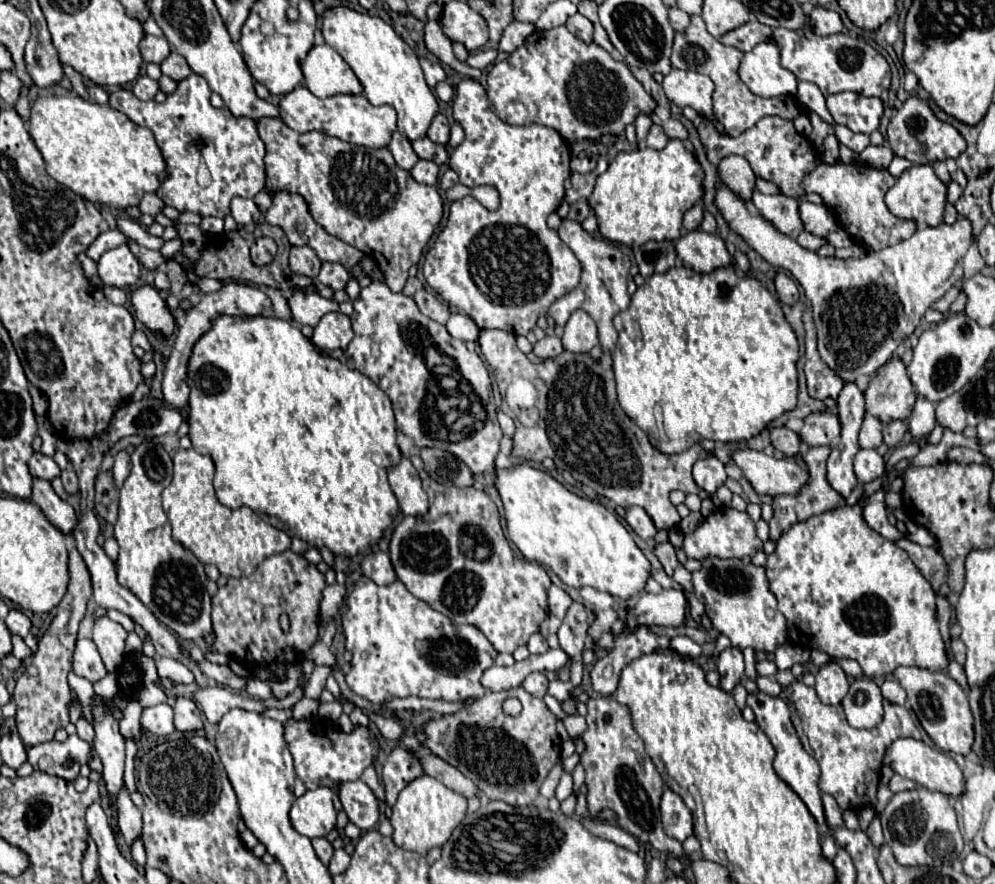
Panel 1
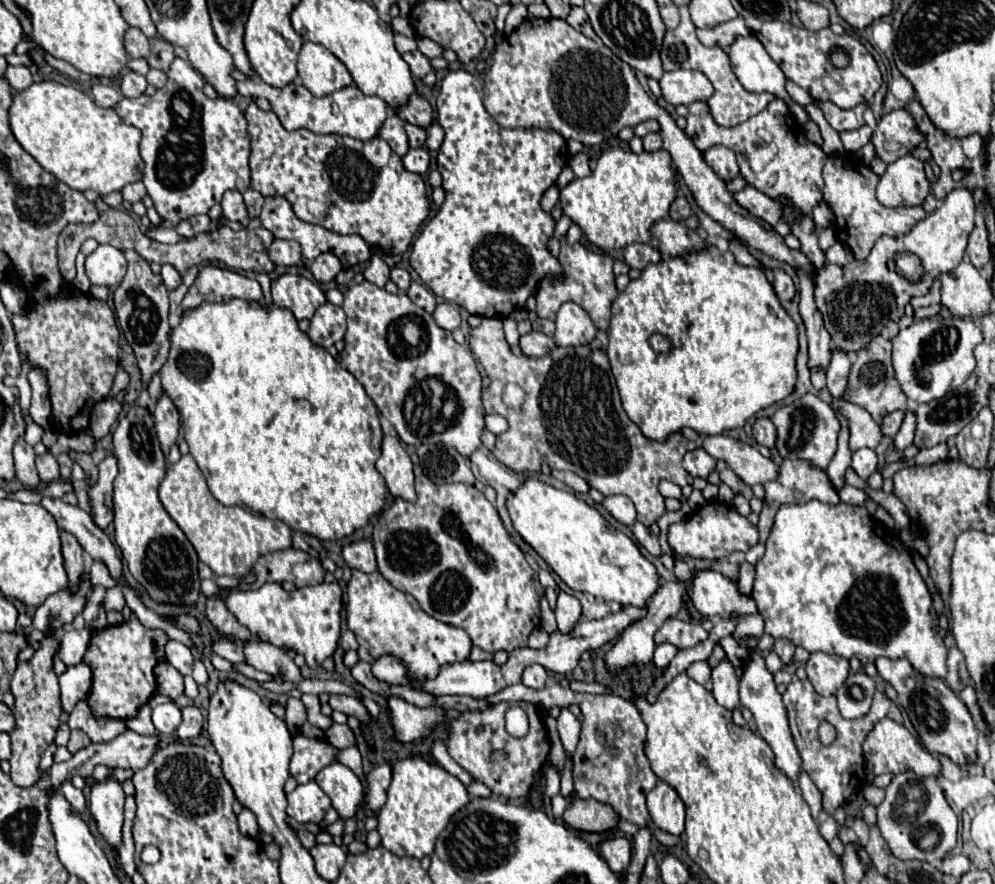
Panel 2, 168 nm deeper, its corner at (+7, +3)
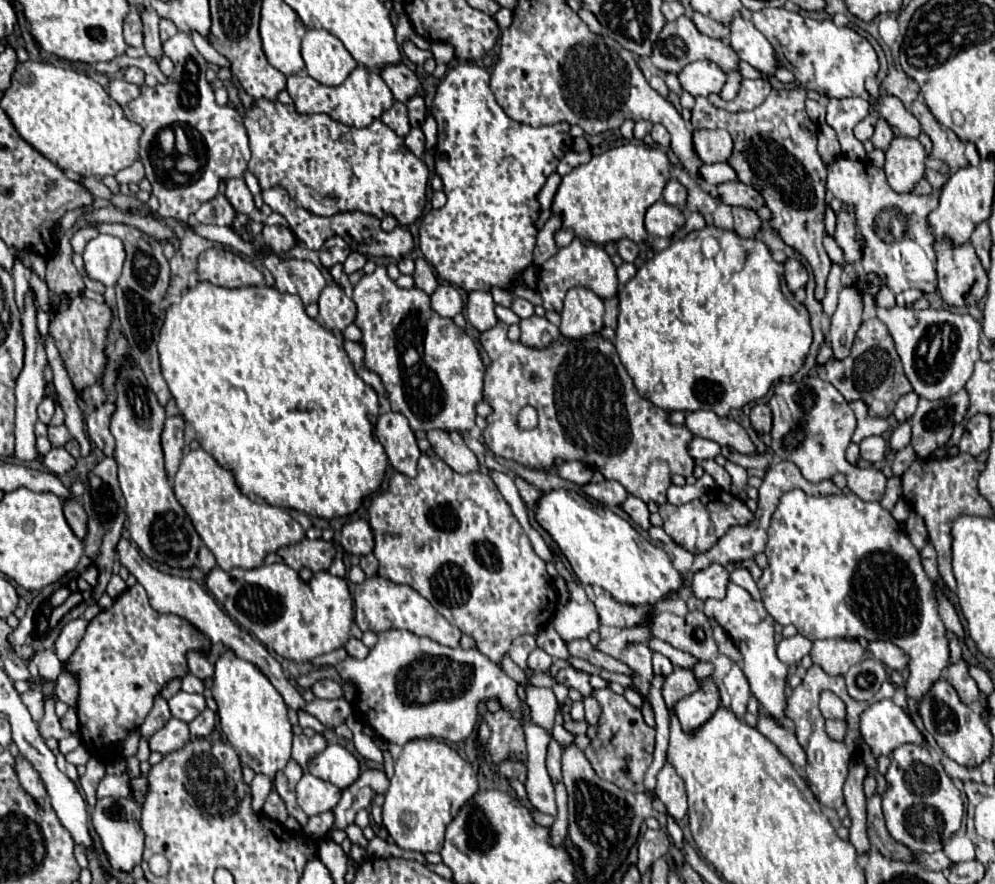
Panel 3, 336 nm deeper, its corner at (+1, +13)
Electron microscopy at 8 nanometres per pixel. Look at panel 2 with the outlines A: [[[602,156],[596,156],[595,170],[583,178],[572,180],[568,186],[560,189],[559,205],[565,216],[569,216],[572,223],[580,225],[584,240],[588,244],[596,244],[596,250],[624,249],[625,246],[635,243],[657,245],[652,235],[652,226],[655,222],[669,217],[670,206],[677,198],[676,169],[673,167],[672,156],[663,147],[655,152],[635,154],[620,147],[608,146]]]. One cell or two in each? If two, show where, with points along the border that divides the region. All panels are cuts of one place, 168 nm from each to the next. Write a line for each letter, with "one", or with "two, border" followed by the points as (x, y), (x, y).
A: one

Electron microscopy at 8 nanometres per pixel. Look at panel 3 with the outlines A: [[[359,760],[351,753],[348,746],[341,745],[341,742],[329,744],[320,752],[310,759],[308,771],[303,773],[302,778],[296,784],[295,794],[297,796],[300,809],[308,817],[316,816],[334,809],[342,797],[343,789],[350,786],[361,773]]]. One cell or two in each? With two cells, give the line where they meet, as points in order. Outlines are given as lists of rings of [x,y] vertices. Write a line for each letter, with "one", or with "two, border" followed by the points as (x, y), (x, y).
A: two, border (308, 770), (317, 777), (331, 781), (342, 789)

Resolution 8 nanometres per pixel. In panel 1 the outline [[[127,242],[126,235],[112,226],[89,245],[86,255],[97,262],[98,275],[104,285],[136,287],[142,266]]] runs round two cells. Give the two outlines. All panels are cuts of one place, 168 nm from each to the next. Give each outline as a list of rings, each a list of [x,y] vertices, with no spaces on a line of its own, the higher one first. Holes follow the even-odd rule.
[[[112,226],[109,230],[101,233],[101,235],[89,245],[86,255],[93,261],[98,262],[103,256],[103,253],[110,249],[115,249],[115,247],[119,247],[120,245],[127,245],[127,242],[128,238],[126,235]]]
[[[127,245],[110,249],[97,262],[98,275],[104,285],[120,288],[136,287],[141,267]]]

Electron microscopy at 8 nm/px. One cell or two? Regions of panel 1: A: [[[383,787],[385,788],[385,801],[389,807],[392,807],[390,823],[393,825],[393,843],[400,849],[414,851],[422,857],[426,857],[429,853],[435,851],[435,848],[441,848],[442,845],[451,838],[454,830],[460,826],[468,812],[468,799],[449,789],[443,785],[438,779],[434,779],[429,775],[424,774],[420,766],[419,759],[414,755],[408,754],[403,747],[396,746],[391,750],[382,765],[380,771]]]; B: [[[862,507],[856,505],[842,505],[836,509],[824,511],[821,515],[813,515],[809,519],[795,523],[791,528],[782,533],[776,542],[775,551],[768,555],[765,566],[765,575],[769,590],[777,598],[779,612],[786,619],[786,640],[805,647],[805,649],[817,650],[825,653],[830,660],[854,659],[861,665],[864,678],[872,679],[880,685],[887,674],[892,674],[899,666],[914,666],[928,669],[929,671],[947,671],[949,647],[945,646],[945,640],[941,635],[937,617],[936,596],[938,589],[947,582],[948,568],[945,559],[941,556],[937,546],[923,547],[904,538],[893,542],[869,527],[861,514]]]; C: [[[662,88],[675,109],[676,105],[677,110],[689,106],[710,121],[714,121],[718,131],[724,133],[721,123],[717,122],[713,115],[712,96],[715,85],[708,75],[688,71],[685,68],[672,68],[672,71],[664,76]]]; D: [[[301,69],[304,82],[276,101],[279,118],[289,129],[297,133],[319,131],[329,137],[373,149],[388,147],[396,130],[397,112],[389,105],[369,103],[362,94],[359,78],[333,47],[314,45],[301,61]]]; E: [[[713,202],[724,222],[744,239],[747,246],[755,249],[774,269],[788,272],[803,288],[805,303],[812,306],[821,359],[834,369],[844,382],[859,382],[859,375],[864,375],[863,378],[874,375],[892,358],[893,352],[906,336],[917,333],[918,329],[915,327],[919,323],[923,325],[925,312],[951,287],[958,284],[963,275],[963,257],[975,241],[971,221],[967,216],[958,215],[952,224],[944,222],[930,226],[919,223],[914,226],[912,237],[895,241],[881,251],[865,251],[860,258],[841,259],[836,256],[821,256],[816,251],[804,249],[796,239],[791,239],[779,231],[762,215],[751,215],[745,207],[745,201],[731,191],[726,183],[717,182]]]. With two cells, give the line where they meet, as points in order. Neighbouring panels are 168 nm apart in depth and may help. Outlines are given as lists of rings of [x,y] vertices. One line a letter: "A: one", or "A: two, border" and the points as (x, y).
A: two, border (423, 774), (413, 778), (398, 793), (392, 808)
B: two, border (896, 542), (905, 551), (936, 593)
C: one
D: two, border (303, 82), (316, 96), (321, 98), (338, 93), (361, 94)
E: one

